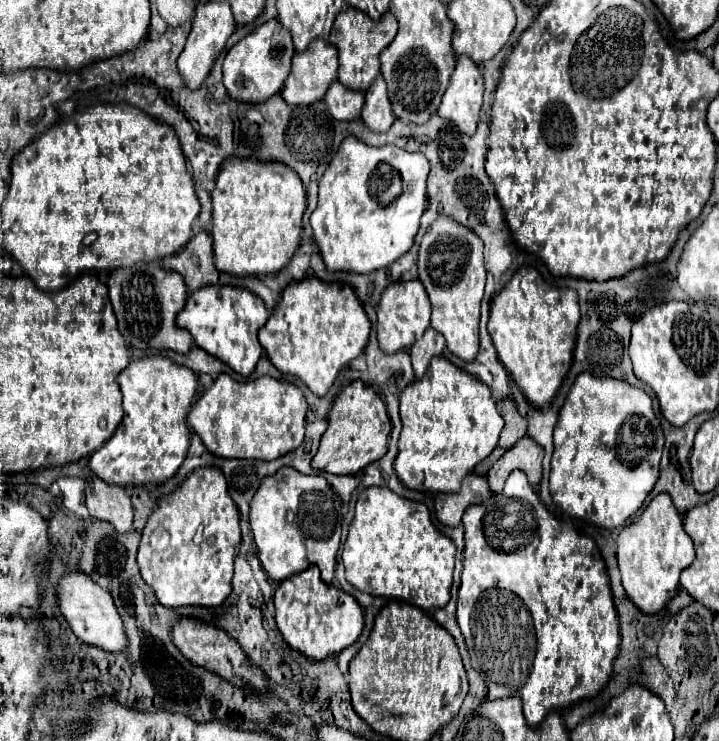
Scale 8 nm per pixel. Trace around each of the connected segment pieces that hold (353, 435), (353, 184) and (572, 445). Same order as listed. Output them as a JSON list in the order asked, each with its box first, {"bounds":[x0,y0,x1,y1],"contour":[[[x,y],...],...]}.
[{"bounds":[312,381,390,475],"contour":[[[352,381],[342,389],[330,409],[328,429],[322,435],[318,453],[312,459],[312,467],[334,475],[356,475],[366,465],[378,461],[386,453],[388,437],[390,419],[386,413],[386,403],[370,385],[362,381]]]},{"bounds":[310,137,430,273],"contour":[[[356,137],[342,141],[340,149],[326,167],[318,185],[318,205],[310,215],[314,241],[330,271],[370,273],[388,267],[404,255],[418,233],[420,217],[426,209],[426,177],[430,163],[422,153],[408,153],[396,145],[370,147]]]},{"bounds":[550,373,664,529],"contour":[[[580,373],[560,409],[554,427],[554,455],[550,471],[550,495],[554,503],[572,517],[614,529],[624,525],[642,505],[658,479],[658,465],[664,449],[664,435],[652,411],[652,399],[638,387],[616,379],[598,379]]]}]

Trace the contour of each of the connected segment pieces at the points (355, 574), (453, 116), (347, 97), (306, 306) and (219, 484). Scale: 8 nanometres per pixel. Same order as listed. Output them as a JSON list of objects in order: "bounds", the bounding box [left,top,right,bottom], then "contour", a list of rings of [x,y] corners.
[{"bounds":[342,487,454,611],"contour":[[[368,487],[358,495],[356,515],[342,551],[346,581],[358,591],[402,599],[422,611],[444,607],[450,599],[454,555],[454,541],[434,527],[424,503],[408,501],[388,487]]]},{"bounds":[438,55,484,135],"contour":[[[460,55],[456,59],[456,69],[452,73],[450,85],[438,107],[438,115],[456,123],[458,129],[466,135],[472,135],[478,125],[482,91],[484,81],[480,67],[466,55]]]},{"bounds":[324,81,364,121],"contour":[[[334,81],[326,95],[324,95],[324,105],[328,107],[330,115],[338,121],[354,121],[360,119],[360,109],[364,103],[364,93],[354,91],[344,87],[342,83]]]},{"bounds":[258,277,370,397],"contour":[[[306,277],[292,281],[282,291],[282,299],[268,323],[258,331],[258,339],[280,373],[298,377],[314,395],[322,397],[328,393],[340,369],[348,367],[364,351],[368,333],[370,321],[350,285]]]},{"bounds":[138,467,240,607],"contour":[[[200,467],[192,471],[176,491],[158,501],[156,509],[148,517],[148,523],[142,531],[138,565],[142,579],[146,581],[146,585],[152,587],[162,605],[218,607],[232,591],[234,557],[238,553],[238,545],[240,545],[240,513],[236,503],[228,495],[224,473],[218,467]]]}]

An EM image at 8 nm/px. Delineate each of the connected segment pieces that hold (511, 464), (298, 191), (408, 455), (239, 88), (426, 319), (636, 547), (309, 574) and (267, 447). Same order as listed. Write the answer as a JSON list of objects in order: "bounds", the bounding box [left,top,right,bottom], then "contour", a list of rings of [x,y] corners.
[{"bounds":[488,437,544,493],"contour":[[[522,437],[512,449],[508,449],[506,455],[502,455],[492,469],[488,471],[488,483],[494,493],[500,493],[504,489],[506,477],[514,469],[522,469],[528,475],[528,481],[532,487],[540,483],[542,477],[542,457],[544,449],[532,439],[532,437]]]},{"bounds":[212,157,306,275],"contour":[[[230,157],[220,165],[216,189],[212,191],[212,243],[216,267],[232,275],[268,275],[288,265],[300,245],[302,215],[306,209],[306,189],[288,165],[278,161],[258,161]]]},{"bounds":[394,357,504,493],"contour":[[[446,357],[432,359],[426,375],[416,379],[400,393],[400,417],[402,417],[402,433],[398,441],[398,457],[394,461],[394,471],[400,481],[408,489],[416,491],[432,491],[432,493],[456,493],[460,489],[462,479],[486,459],[500,437],[504,427],[504,419],[496,411],[496,403],[490,395],[490,389],[480,383],[474,375],[452,365]]]},{"bounds":[222,19,294,103],"contour":[[[276,19],[266,21],[228,51],[222,65],[224,87],[228,95],[242,103],[264,103],[268,97],[276,95],[282,89],[282,83],[290,71],[292,57],[294,45],[290,33]]]},{"bounds":[378,279,430,353],"contour":[[[418,279],[406,281],[406,283],[390,283],[384,289],[384,295],[378,303],[378,343],[384,353],[396,353],[402,349],[408,349],[424,329],[430,327],[430,301],[428,293],[424,291],[422,283]]]},{"bounds":[618,495,694,611],"contour":[[[656,495],[642,515],[626,525],[618,535],[618,565],[622,573],[622,585],[628,597],[644,611],[660,611],[676,593],[678,577],[684,567],[694,559],[694,543],[684,531],[682,515],[676,511],[670,495]]]},{"bounds":[274,567,364,659],"contour":[[[310,567],[278,583],[274,593],[276,623],[284,641],[310,659],[326,659],[352,645],[364,627],[364,613],[358,601],[342,589],[320,579],[320,571]]]},{"bounds":[188,373,306,461],"contour":[[[222,373],[188,413],[188,425],[198,433],[206,449],[218,457],[272,461],[300,447],[304,441],[306,411],[304,393],[292,383],[272,377],[238,383]]]}]

